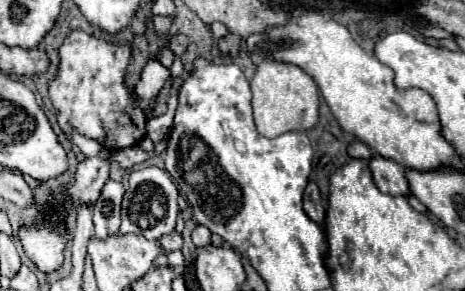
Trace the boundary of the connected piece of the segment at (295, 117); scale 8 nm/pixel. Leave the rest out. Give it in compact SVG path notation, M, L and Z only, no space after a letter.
M266 58L256 66L256 72L250 80L250 90L252 90L254 124L262 136L274 138L290 130L308 130L316 126L320 104L318 86L312 80L312 76L308 76L302 68Z

